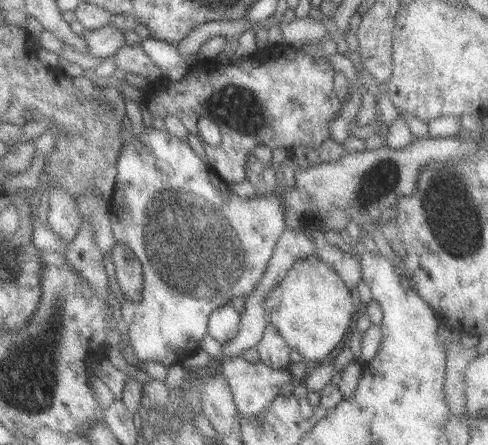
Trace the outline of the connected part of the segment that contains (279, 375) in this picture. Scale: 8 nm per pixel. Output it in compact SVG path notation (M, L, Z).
M242 355L228 358L219 364L216 371L224 378L231 394L234 410L242 418L258 418L264 412L264 408L267 408L268 404L278 395L281 386L291 382L288 370L270 369L270 366L259 361L251 364L246 362Z

